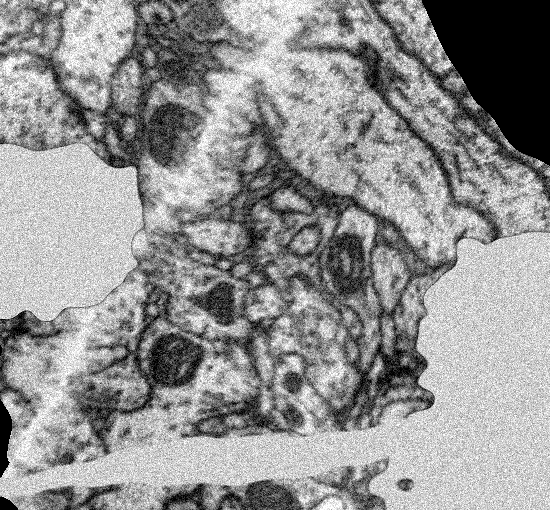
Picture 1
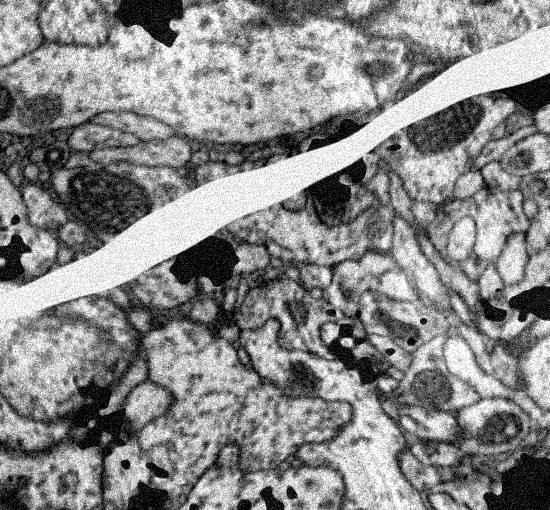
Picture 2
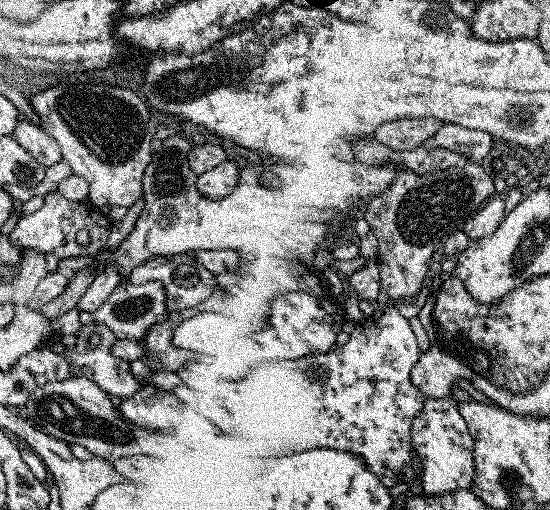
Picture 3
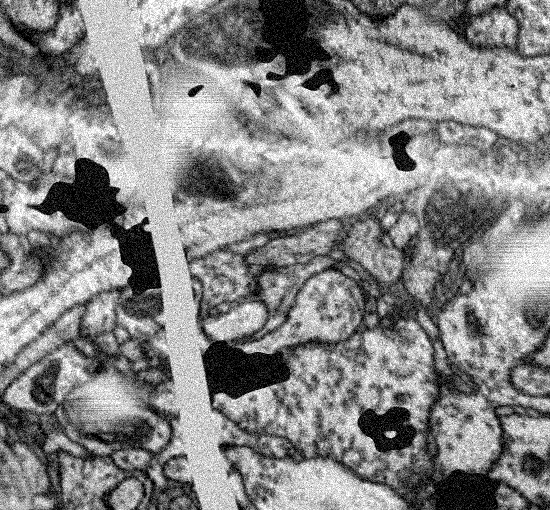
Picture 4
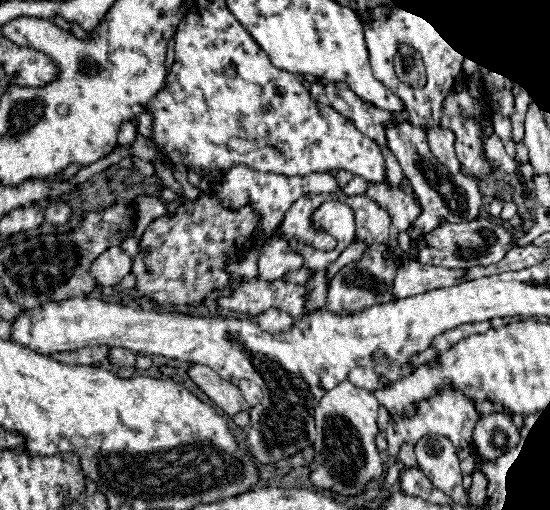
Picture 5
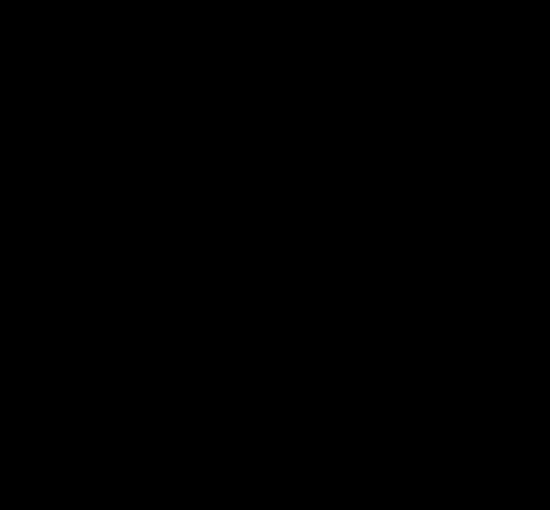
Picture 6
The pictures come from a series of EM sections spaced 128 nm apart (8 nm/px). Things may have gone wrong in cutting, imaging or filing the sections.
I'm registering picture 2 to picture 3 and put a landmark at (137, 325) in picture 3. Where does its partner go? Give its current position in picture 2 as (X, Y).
(400, 339)

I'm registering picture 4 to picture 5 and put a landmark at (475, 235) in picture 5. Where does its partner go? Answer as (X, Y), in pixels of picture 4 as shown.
(60, 394)

